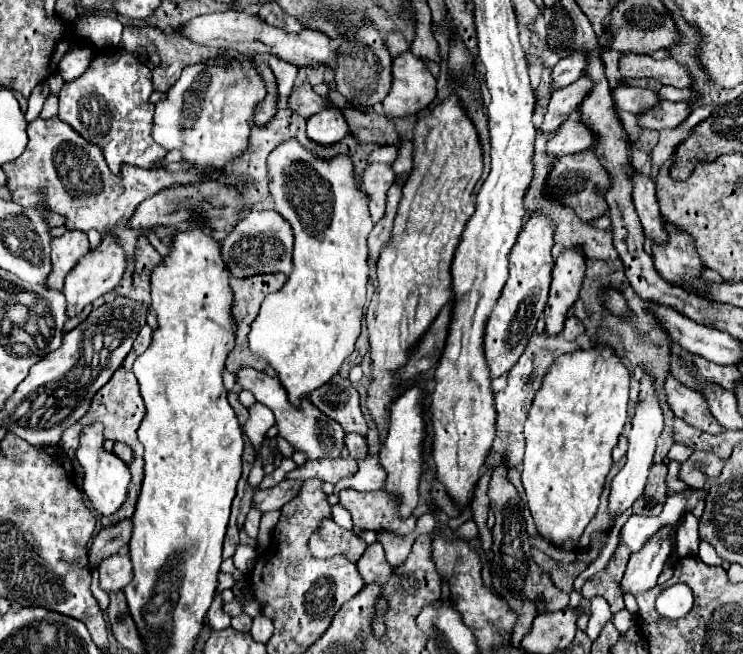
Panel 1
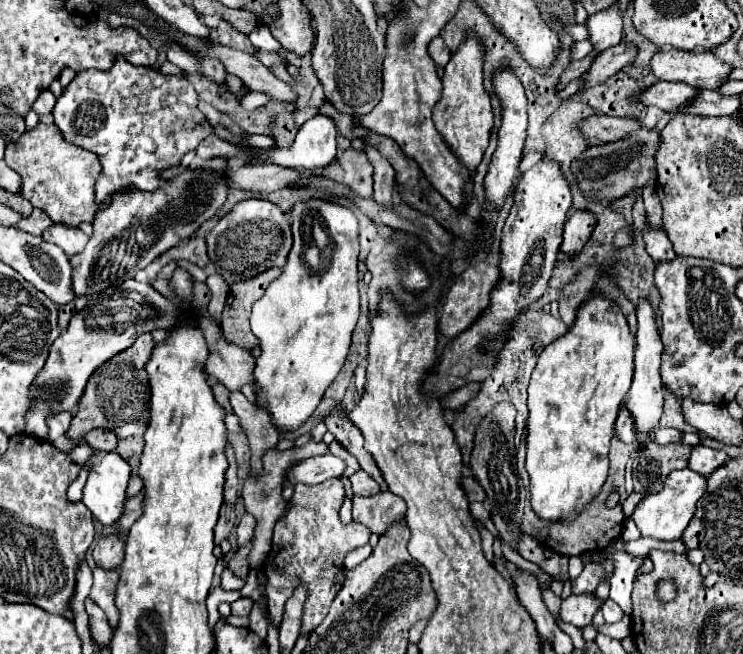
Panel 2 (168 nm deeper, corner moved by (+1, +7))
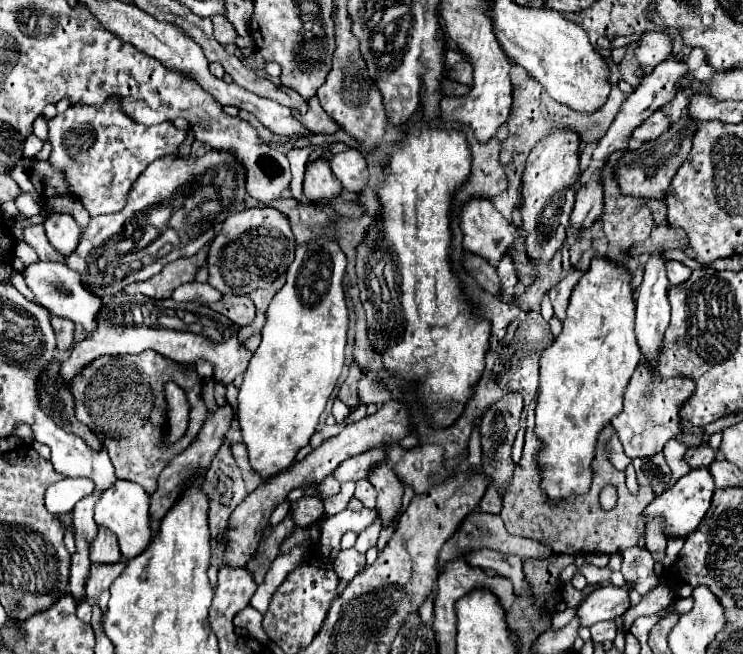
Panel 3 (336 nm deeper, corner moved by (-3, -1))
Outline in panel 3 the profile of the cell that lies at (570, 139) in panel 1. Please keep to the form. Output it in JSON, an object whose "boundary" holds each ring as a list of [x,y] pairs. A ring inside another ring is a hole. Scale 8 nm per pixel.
{"boundary":[[[655,111],[647,121],[643,121],[637,129],[635,129],[635,133],[631,135],[633,139],[637,139],[637,141],[651,141],[651,139],[655,139],[655,137],[659,137],[663,131],[667,131],[669,129],[669,119],[663,115],[663,111]]]}

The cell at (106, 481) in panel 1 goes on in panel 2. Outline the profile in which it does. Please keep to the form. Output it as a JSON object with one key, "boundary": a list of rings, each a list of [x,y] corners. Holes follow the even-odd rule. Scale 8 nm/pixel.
{"boundary":[[[97,453],[93,459],[93,467],[89,471],[89,479],[83,487],[83,503],[85,507],[93,513],[93,517],[101,523],[101,525],[115,525],[119,521],[119,517],[125,511],[125,491],[127,491],[127,483],[129,483],[129,475],[131,475],[131,467],[127,461],[123,461],[117,453]]]}

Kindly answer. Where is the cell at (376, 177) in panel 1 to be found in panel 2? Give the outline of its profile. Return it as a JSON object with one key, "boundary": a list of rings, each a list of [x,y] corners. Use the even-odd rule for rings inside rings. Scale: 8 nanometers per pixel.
{"boundary":[[[353,147],[345,149],[339,157],[339,165],[343,167],[343,183],[353,189],[361,197],[373,195],[373,177],[371,177],[371,165],[363,151],[357,151]]]}

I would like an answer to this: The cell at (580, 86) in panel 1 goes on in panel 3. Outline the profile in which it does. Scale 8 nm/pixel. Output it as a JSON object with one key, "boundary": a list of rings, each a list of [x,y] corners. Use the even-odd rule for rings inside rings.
{"boundary":[[[663,33],[641,35],[641,39],[637,41],[637,49],[635,49],[635,57],[641,67],[659,65],[669,53],[671,53],[671,45],[669,45],[667,35]]]}

